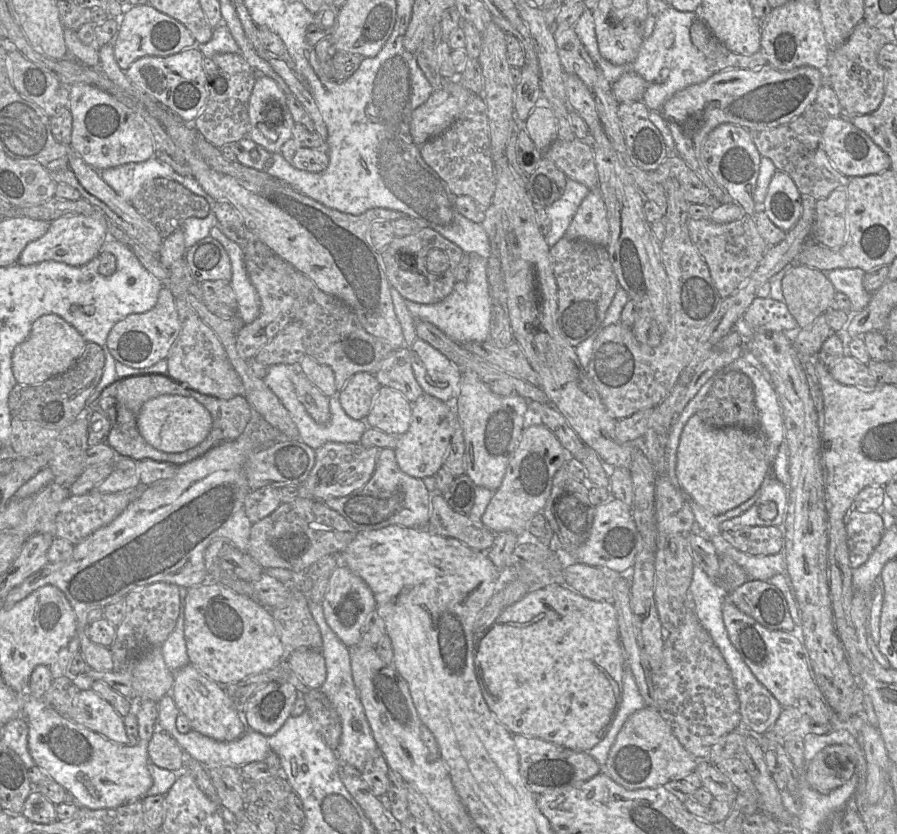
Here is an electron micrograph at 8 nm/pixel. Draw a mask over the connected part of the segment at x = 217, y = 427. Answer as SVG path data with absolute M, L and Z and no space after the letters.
M188 386L190 396L201 403L211 414L212 428L209 435L197 446L178 452L186 454L205 445L236 440L245 430L252 416L251 407L243 395L231 399L220 399L201 394Z

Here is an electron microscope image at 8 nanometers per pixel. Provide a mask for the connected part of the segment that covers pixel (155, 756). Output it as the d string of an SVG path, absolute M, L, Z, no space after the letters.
M157 722L148 744L150 763L179 774L185 770L186 756L176 740L163 731Z

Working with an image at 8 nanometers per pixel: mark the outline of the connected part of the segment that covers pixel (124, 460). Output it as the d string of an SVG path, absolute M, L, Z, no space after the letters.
M116 456L112 462L111 474L103 480L95 491L100 493L117 493L135 489L140 485L137 462L126 456Z

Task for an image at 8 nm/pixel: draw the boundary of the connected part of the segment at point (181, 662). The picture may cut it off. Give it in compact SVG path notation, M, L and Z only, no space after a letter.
M180 588L180 612L174 630L161 645L161 653L167 668L176 672L190 664L184 636L185 597L189 588Z

